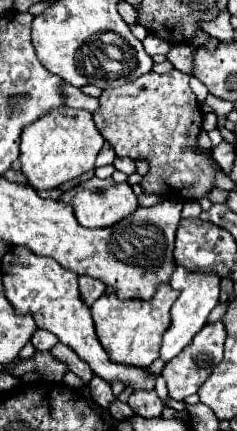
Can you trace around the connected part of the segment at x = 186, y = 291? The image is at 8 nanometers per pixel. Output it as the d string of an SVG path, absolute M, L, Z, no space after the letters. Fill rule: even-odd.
M175 266L171 274L171 286L179 290L179 298L175 300L171 308L171 326L167 334L163 336L163 346L161 346L161 358L165 362L173 360L185 346L191 344L193 336L207 324L209 312L219 304L219 276L215 272L193 272L183 266Z

